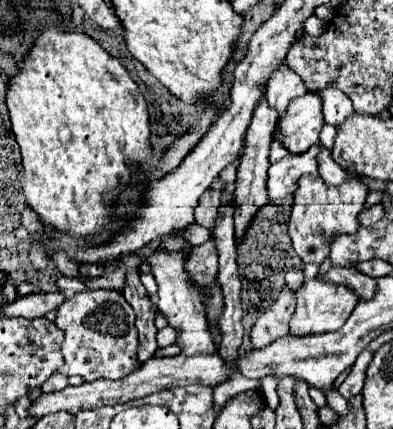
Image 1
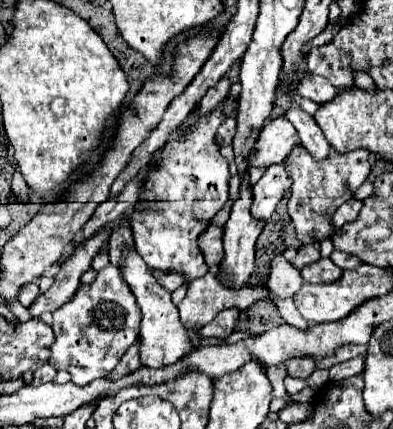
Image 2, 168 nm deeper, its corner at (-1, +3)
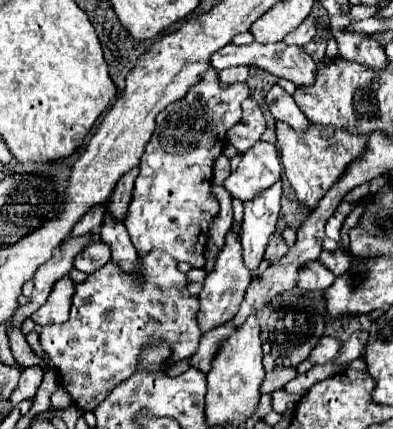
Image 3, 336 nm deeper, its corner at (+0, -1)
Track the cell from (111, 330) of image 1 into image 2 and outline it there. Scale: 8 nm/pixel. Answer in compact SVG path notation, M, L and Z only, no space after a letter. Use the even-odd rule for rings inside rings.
M108 264L98 272L92 286L82 284L74 298L54 312L52 328L56 332L56 342L52 344L48 364L56 370L66 370L74 384L84 386L96 378L110 376L110 370L114 370L124 352L136 342L140 308L120 270Z

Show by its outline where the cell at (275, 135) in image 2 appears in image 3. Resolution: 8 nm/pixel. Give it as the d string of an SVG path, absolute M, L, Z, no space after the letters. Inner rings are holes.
M259 140L243 154L237 170L231 172L223 186L231 194L231 198L247 202L249 198L255 198L261 190L273 186L281 178L281 174L283 166L279 162L277 148L269 142Z

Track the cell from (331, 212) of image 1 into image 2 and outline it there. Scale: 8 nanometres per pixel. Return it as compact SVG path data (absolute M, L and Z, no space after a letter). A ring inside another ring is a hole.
M300 146L292 150L292 154L286 158L286 172L292 178L288 212L300 244L320 242L334 234L334 226L332 226L334 210L338 210L342 202L354 198L358 186L368 178L370 174L368 156L370 154L366 150L354 150L348 154L338 154L332 150L326 162L316 162L310 154L306 154L306 148Z

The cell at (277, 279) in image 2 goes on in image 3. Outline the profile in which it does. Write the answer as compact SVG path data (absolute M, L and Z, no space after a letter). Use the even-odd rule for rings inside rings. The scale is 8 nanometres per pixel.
M273 236L267 244L267 252L265 252L265 258L269 258L271 262L277 262L285 252L289 250L289 246L285 244L285 240L281 236Z

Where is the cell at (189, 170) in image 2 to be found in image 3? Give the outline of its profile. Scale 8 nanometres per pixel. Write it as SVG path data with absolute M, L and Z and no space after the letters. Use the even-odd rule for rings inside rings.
M209 68L201 74L201 82L189 88L185 98L169 104L157 116L153 138L141 156L141 174L135 180L125 218L127 232L139 254L159 248L193 268L205 266L203 252L209 240L209 224L219 212L219 204L211 194L213 162L227 144L227 130L241 120L241 102L247 96L249 86L245 82L221 88L217 70ZM187 142L201 144L187 146Z

